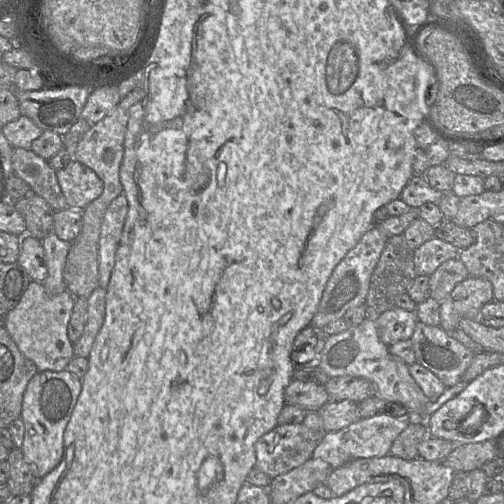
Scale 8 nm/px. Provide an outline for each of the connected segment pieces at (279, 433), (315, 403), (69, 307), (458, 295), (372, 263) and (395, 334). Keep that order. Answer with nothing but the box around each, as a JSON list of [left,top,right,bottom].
[[255,423,323,479],[284,379,330,412],[4,281,75,371],[440,276,494,332],[310,226,388,330],[375,306,418,346]]

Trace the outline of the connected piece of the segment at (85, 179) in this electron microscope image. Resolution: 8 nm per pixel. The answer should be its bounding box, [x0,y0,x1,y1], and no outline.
[56,159,103,210]

